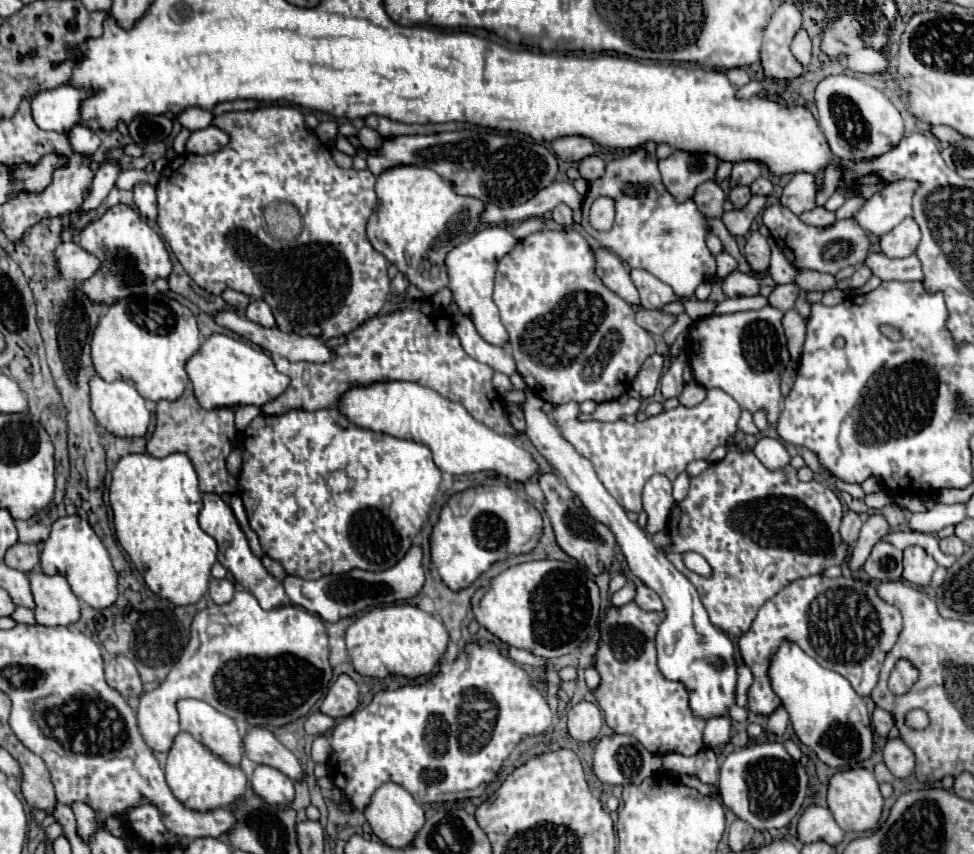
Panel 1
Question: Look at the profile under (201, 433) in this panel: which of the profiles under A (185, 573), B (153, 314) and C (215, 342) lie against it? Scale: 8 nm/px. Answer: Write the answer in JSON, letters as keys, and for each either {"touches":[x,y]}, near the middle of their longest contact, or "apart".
{"A":{"touches":[188,459]},"B":{"touches":[172,400]},"C":{"touches":[202,406]}}

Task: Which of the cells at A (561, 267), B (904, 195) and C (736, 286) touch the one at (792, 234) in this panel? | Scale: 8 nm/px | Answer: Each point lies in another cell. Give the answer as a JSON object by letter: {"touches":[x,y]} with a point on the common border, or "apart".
{"A":"apart","B":{"touches":[862,226]},"C":"apart"}

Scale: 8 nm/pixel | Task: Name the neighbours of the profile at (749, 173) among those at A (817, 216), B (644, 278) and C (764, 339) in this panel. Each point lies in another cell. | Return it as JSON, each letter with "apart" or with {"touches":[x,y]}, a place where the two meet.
{"A":"apart","B":"apart","C":"apart"}

